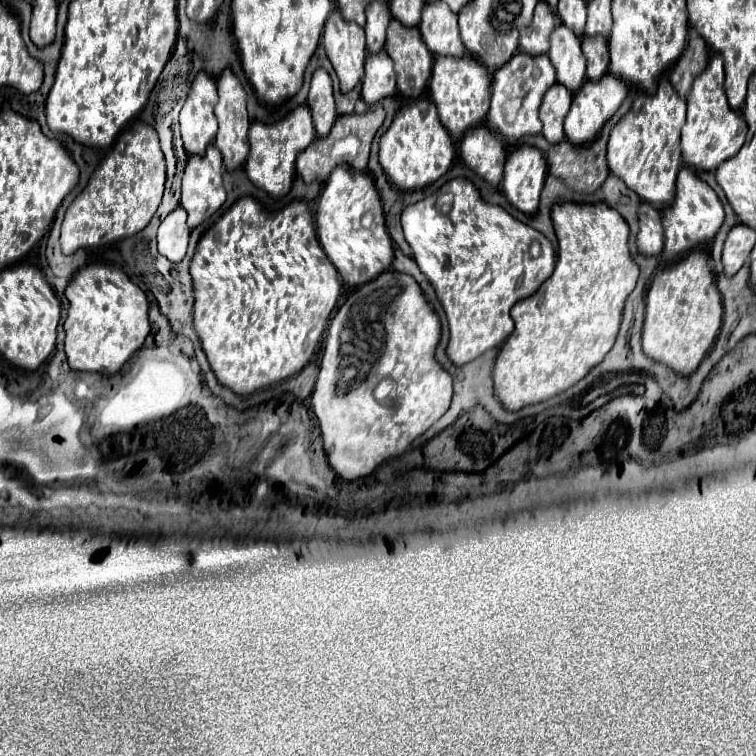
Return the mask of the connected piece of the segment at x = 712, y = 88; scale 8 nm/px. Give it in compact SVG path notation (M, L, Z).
M713 54L707 68L695 78L687 96L687 122L681 130L681 154L683 162L695 170L715 170L721 162L733 158L745 142L747 124L737 112L729 108L723 78L723 60L719 54Z

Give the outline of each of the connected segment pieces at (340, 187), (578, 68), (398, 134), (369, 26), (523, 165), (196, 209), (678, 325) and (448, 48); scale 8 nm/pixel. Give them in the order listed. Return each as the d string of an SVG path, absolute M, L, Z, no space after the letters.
M349 164L337 166L323 186L315 220L319 242L345 284L363 286L389 270L393 240L385 230L381 198L371 176L353 170Z
M563 24L557 26L551 36L549 58L557 72L557 82L571 92L577 92L577 88L581 88L581 84L585 82L585 58L581 52L581 38L577 38Z
M417 98L405 104L379 140L379 162L391 184L399 190L419 190L437 182L451 168L453 158L453 140L439 122L437 106L431 98Z
M373 2L367 6L367 24L365 24L365 34L367 34L367 50L369 54L377 54L385 46L385 30L389 26L391 12L387 4L383 2Z
M521 146L507 158L503 192L517 210L523 214L533 214L539 208L539 194L545 178L547 164L541 150L533 146Z
M209 146L205 156L191 156L183 174L181 206L189 214L189 228L197 228L225 204L223 158L217 146Z
M695 250L683 260L659 268L647 290L645 302L643 352L655 362L681 372L681 376L693 374L713 348L723 320L723 300L709 270L709 258Z
M445 2L425 4L419 32L429 52L437 56L463 56L465 54L465 46L459 38L457 14L453 14L445 6Z

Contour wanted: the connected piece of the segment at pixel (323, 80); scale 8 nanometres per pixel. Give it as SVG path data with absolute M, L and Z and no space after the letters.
M319 68L313 74L309 96L307 96L307 106L313 114L313 124L315 132L319 138L325 138L325 134L331 132L331 126L337 118L335 110L335 100L333 100L333 86L327 70Z

